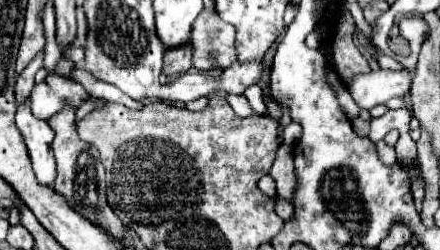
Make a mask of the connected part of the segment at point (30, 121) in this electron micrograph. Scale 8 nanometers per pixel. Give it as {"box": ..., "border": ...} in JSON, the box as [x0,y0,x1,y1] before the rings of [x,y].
{"box":[17,102,57,186],"border":[[[25,102],[17,108],[17,128],[25,138],[37,180],[41,184],[51,186],[57,176],[55,156],[51,152],[51,140],[55,134],[51,132],[51,128],[45,120],[39,120],[31,114],[29,102]]]}

